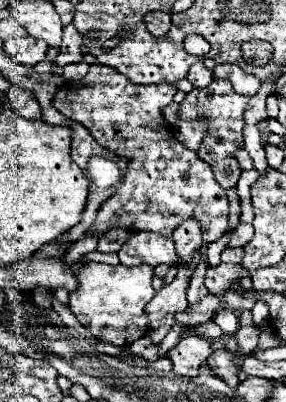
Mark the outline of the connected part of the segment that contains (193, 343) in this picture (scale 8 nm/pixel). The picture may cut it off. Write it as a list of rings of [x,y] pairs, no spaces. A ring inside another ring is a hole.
[[[188,332],[182,336],[178,346],[174,346],[168,352],[168,358],[174,364],[174,374],[192,378],[198,376],[200,366],[208,360],[210,354],[212,354],[212,340]]]

